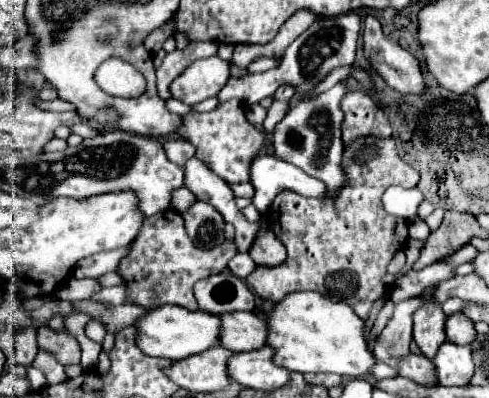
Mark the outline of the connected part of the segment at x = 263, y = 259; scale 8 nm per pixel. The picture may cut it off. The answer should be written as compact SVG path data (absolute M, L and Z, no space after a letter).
M271 228L259 230L249 254L259 266L279 266L287 258L283 242L279 242L279 238L273 234Z

